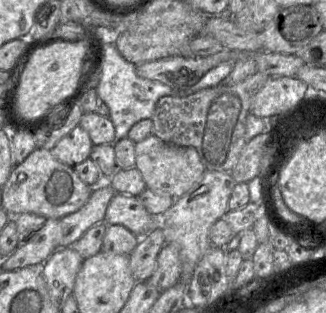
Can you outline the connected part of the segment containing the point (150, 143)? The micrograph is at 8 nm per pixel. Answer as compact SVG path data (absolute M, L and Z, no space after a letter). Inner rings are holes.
M154 134L135 143L135 167L140 171L146 188L166 192L174 199L188 192L206 171L194 147L167 144Z

